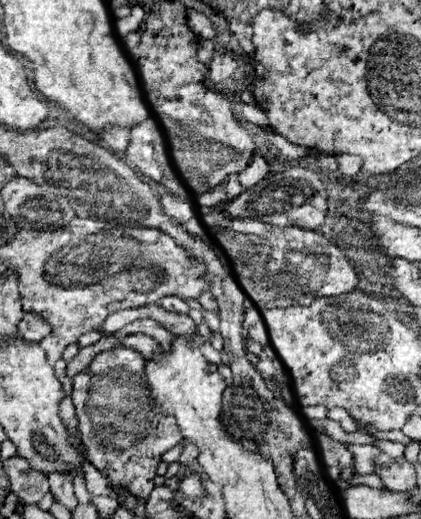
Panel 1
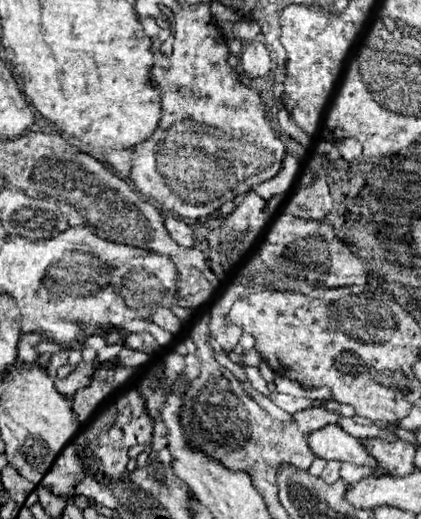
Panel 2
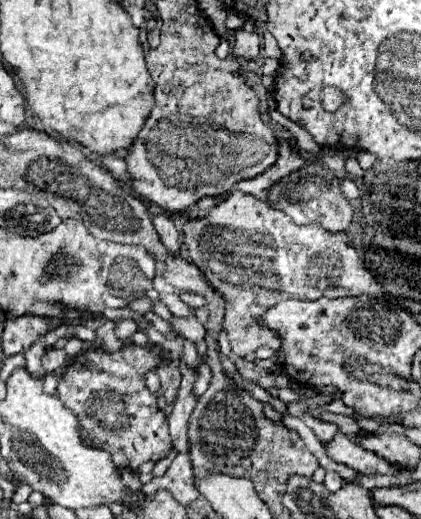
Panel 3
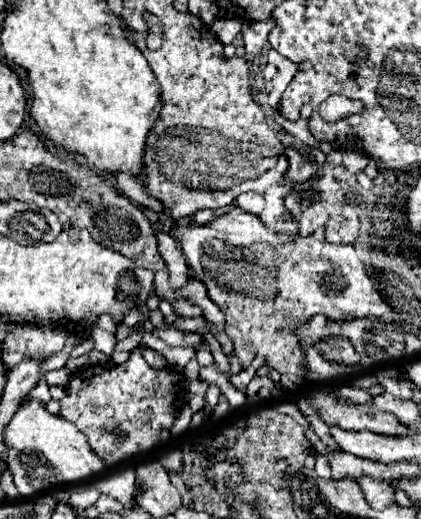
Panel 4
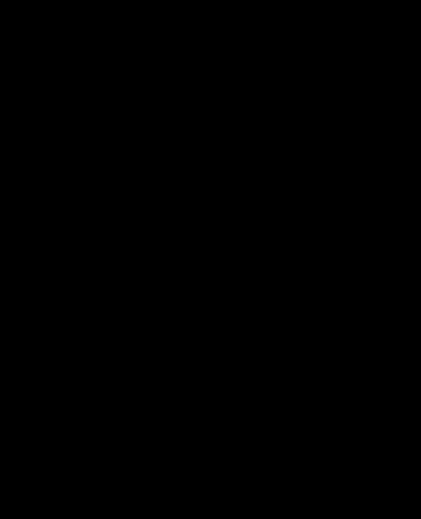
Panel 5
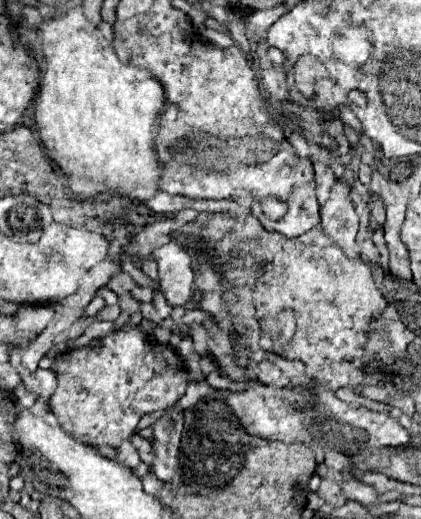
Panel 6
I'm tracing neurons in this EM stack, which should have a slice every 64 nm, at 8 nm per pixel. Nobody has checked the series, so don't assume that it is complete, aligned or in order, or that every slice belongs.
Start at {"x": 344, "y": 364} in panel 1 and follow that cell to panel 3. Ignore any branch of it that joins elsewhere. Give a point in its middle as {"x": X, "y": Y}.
{"x": 365, "y": 347}

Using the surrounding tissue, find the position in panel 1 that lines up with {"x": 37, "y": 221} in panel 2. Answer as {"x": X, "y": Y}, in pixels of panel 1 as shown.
{"x": 42, "y": 213}

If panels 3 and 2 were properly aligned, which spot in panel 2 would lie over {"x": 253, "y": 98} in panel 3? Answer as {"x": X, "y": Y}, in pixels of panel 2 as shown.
{"x": 265, "y": 106}

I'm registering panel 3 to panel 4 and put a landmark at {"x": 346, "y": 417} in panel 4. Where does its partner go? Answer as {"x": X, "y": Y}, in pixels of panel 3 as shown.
{"x": 353, "y": 435}

